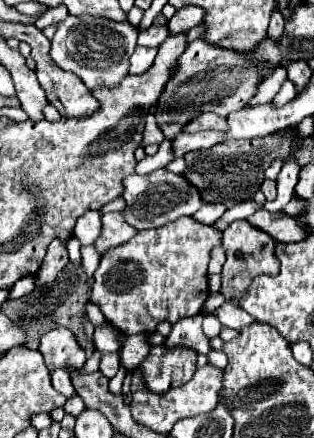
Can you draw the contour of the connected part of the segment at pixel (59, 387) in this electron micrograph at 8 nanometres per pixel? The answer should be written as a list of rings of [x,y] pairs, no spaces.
[[[55,370],[51,376],[53,376],[53,388],[55,388],[59,394],[63,394],[65,398],[75,396],[75,388],[73,388],[73,384],[71,384],[71,376],[69,376],[69,372]]]

